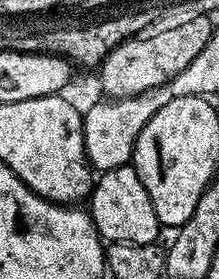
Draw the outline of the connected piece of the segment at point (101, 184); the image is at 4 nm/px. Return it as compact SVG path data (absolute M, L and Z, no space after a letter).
M131 163L103 170L95 178L86 208L92 214L96 232L108 243L155 245L156 236L162 232L158 215L154 215L154 203L150 203L150 195L146 195L146 187L142 187L142 179L138 179L138 171Z

